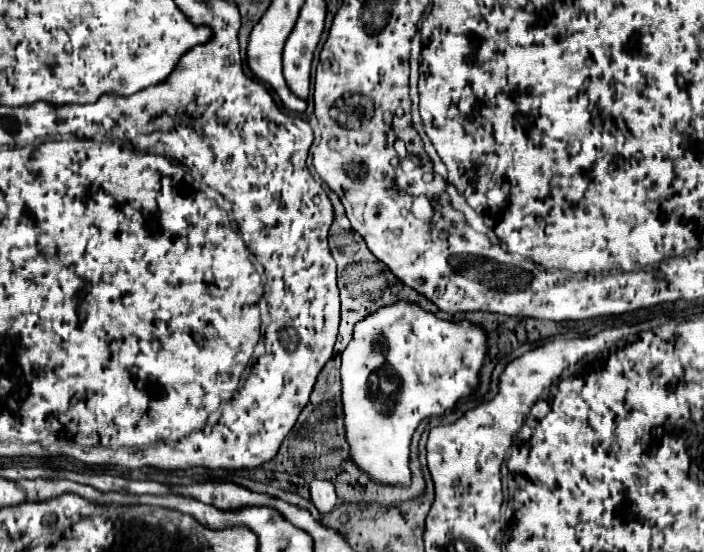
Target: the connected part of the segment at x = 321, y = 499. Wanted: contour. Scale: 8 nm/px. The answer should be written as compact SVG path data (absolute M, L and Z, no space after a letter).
M314 480L310 486L310 496L320 514L332 512L332 508L336 506L336 492L328 480Z

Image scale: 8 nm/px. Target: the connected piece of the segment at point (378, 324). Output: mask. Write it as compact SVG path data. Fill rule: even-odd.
M394 302L390 306L378 308L364 320L354 324L352 340L342 352L340 382L342 382L342 410L346 440L350 446L350 460L376 484L382 486L408 486L410 484L410 440L418 424L432 416L444 414L462 396L470 396L480 384L480 370L488 344L482 330L468 320L448 322L436 318L414 302Z

